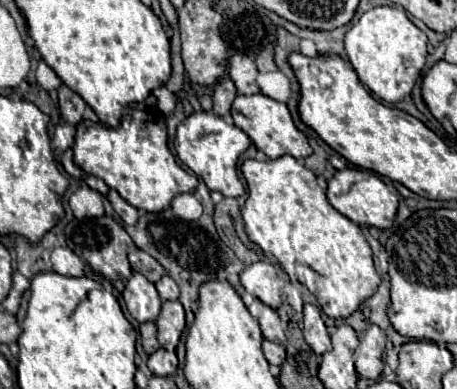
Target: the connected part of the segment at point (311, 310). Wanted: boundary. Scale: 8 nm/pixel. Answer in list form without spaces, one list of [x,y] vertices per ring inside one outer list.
[[[304,305],[304,341],[312,347],[316,355],[322,355],[332,349],[326,325],[316,305]]]

